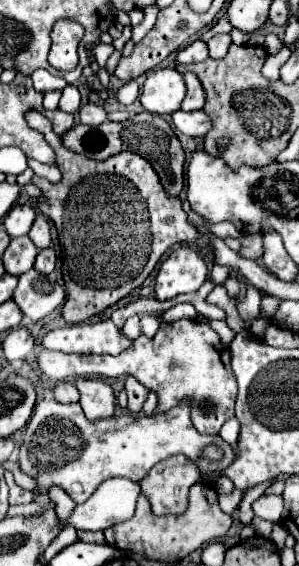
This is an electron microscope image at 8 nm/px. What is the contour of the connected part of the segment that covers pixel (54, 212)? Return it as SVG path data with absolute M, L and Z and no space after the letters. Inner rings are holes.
M28 111L26 121L31 128L40 132L54 149L56 167L62 173L62 181L56 185L50 185L42 177L34 177L32 183L36 183L36 187L44 193L44 197L38 201L40 211L48 215L58 229L58 241L62 249L62 255L60 255L62 275L66 281L66 303L62 307L62 317L66 319L66 323L70 325L84 323L90 317L102 313L104 309L116 305L122 297L126 297L134 289L142 287L144 279L154 271L156 261L160 261L160 257L176 243L194 245L204 253L212 253L212 239L208 235L198 233L192 225L188 225L180 199L164 191L158 179L158 173L152 169L152 165L146 159L130 151L112 155L104 161L88 159L86 155L72 153L70 149L66 149L62 145L62 139L53 132L49 119L46 119L42 113ZM148 221L152 231L152 243L148 243Z

